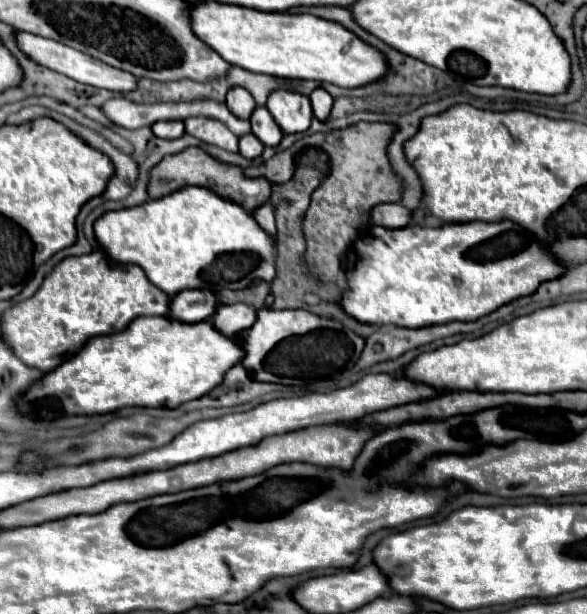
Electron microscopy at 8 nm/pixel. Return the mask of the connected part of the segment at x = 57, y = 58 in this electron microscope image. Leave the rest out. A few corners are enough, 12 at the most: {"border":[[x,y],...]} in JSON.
{"border":[[31,33],[19,47],[79,83],[129,93],[137,77]]}

